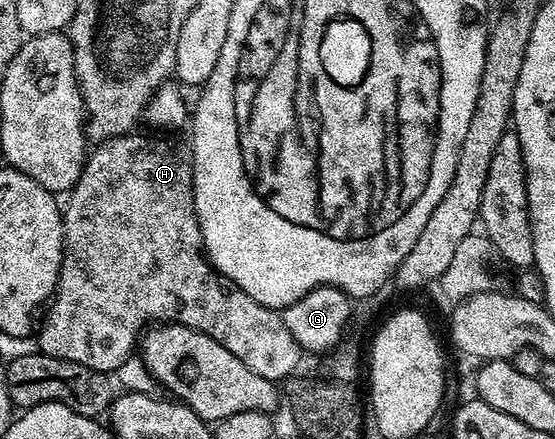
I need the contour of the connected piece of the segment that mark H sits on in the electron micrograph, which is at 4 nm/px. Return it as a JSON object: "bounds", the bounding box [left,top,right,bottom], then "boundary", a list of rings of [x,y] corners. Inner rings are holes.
{"bounds":[36,132,304,384],"boundary":[[[139,132],[99,141],[89,151],[80,180],[69,191],[62,212],[66,248],[58,273],[58,288],[45,307],[46,319],[36,330],[41,353],[84,364],[84,368],[113,375],[131,358],[130,341],[151,324],[187,326],[212,336],[232,356],[244,360],[252,372],[275,384],[289,379],[301,364],[304,351],[288,332],[279,311],[268,308],[232,280],[221,277],[204,253],[202,233],[194,207],[194,163],[189,149],[166,138],[145,138]]]}

